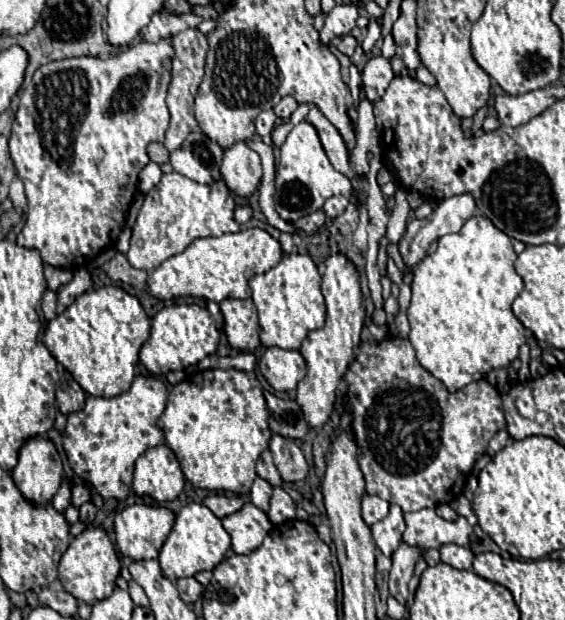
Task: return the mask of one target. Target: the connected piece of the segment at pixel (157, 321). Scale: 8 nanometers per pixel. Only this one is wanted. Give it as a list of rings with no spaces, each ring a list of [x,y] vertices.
[[[182,303],[182,305],[168,305],[156,313],[152,319],[152,329],[148,341],[140,349],[139,360],[152,375],[166,375],[168,371],[186,369],[190,365],[196,365],[204,357],[212,355],[218,347],[218,329],[214,325],[214,319],[206,311],[206,307],[200,307],[196,303]]]

